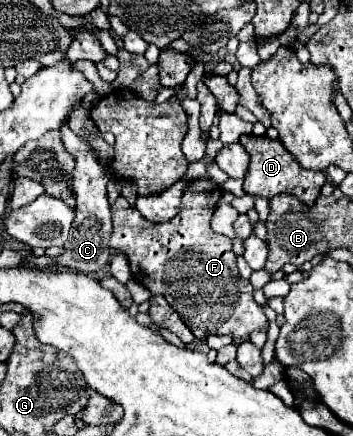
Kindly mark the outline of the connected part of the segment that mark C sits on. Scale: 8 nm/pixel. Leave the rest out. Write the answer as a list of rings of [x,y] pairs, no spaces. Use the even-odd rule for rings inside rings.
[[[67,123],[59,129],[61,131],[61,139],[65,149],[77,159],[75,163],[75,173],[73,173],[73,191],[75,191],[75,199],[77,199],[77,207],[75,207],[75,219],[73,219],[73,227],[69,233],[69,239],[65,241],[63,247],[63,255],[59,257],[31,257],[31,265],[33,267],[51,267],[51,265],[63,265],[81,273],[95,273],[99,269],[103,269],[109,263],[109,235],[113,229],[111,223],[111,209],[109,209],[109,201],[107,201],[107,181],[109,181],[109,171],[95,159],[91,147],[79,139],[69,127]]]

